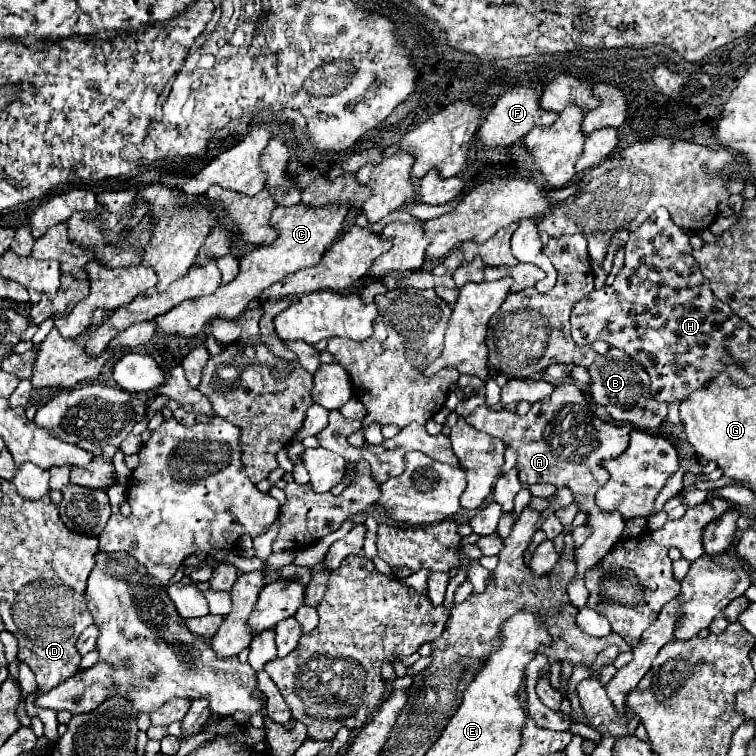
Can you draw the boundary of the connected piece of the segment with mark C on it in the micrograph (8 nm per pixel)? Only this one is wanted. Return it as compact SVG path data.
M276 207L270 217L270 227L276 227L278 237L270 247L260 247L254 251L248 251L240 255L240 273L234 281L228 285L218 287L212 295L184 301L178 307L172 307L172 311L166 311L152 319L156 325L158 335L178 335L178 337L196 337L204 323L212 321L214 317L220 319L236 319L246 305L256 299L266 287L278 283L290 273L296 273L300 269L312 267L320 261L320 255L330 247L330 243L336 239L336 235L342 231L342 221L346 217L348 207L320 207L320 211L312 211L312 207Z

